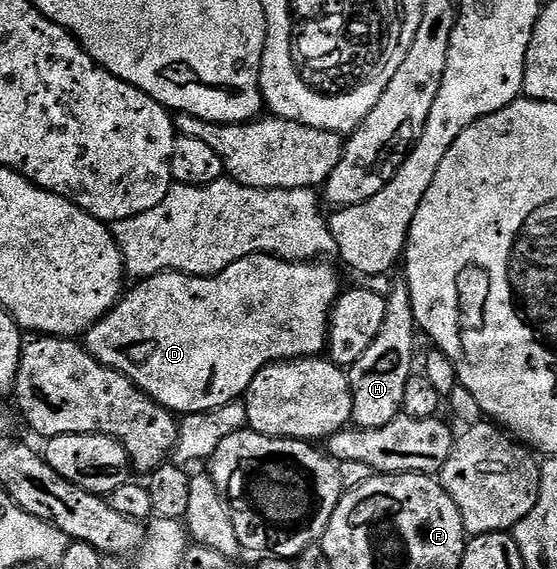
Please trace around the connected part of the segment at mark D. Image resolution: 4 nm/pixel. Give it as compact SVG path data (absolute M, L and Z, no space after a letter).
M252 254L243 260L235 260L235 264L231 264L226 270L220 270L212 278L194 278L172 272L142 278L134 285L137 287L133 291L130 289L113 307L112 312L89 329L89 333L84 335L83 345L91 356L95 356L95 360L123 372L123 376L131 379L148 398L153 398L159 405L167 407L178 416L221 409L238 401L251 384L251 380L255 380L255 376L264 366L272 366L275 362L291 362L294 358L316 358L326 349L329 340L329 315L332 314L333 305L337 303L343 290L336 272L328 266L329 264L325 260L289 262L285 258L274 258L272 254Z

